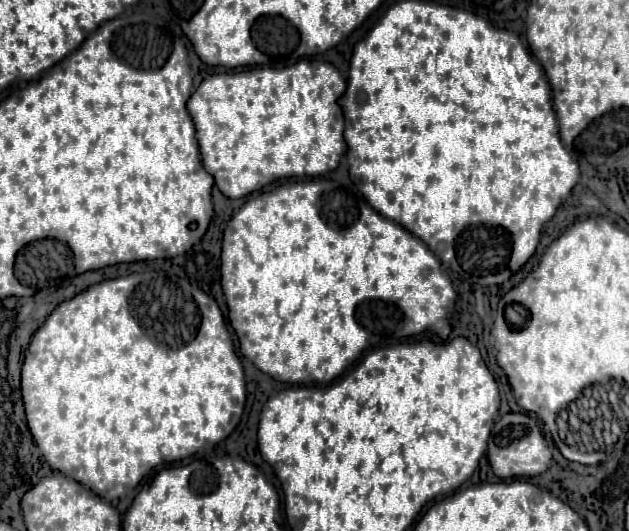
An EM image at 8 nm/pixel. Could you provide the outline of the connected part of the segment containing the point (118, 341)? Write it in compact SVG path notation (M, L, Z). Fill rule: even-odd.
M174 269L144 271L144 273L132 273L126 277L108 279L88 287L86 291L74 295L68 301L62 301L46 317L44 325L32 335L32 341L24 355L20 387L22 387L24 409L26 409L26 421L34 437L34 443L44 455L44 459L52 465L52 469L68 477L74 477L76 481L82 481L82 485L86 485L90 491L94 491L96 495L108 501L112 501L112 497L122 497L128 489L134 489L150 469L190 457L198 449L202 449L206 443L218 443L226 439L238 425L240 415L244 411L244 403L246 403L242 363L234 355L218 303L212 297L206 297L206 293L198 289L198 285L190 285L190 281L182 277L182 273L174 273Z

